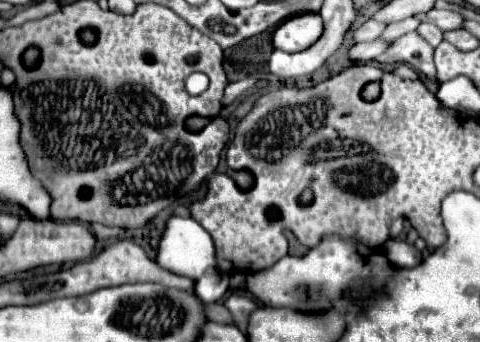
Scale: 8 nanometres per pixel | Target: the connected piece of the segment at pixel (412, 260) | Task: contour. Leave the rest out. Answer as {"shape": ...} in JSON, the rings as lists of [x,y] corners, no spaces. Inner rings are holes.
{"shape":[[[390,238],[384,244],[384,252],[390,258],[390,262],[400,266],[400,268],[414,268],[422,260],[420,252],[414,246],[410,246],[410,244],[402,242],[402,240],[394,240],[394,238]]]}

